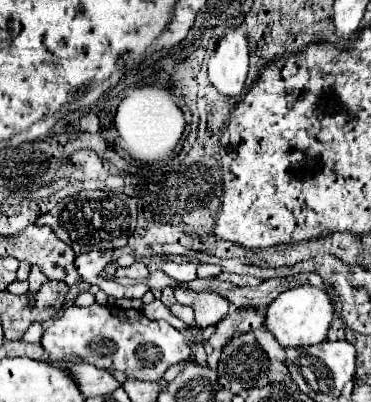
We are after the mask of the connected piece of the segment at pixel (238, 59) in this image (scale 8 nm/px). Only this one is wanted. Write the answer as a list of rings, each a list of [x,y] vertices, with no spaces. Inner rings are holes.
[[[227,30],[209,58],[209,80],[225,96],[239,96],[249,72],[249,44],[243,30]]]

